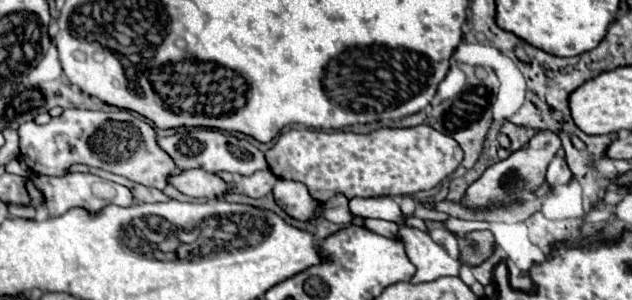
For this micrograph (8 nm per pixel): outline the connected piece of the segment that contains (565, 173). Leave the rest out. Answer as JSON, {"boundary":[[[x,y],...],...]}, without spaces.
{"boundary":[[[560,152],[548,166],[546,182],[548,182],[550,188],[554,188],[554,186],[560,186],[560,184],[568,184],[570,180],[572,180],[572,174],[570,174],[570,170],[566,166],[566,160],[564,160],[564,156]]]}

